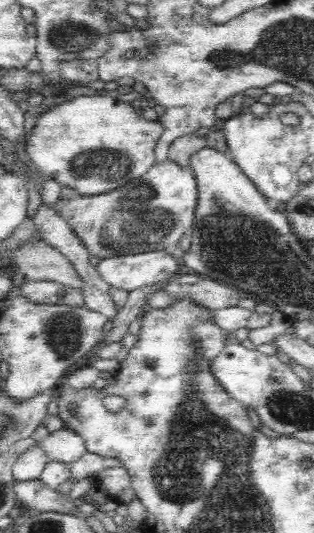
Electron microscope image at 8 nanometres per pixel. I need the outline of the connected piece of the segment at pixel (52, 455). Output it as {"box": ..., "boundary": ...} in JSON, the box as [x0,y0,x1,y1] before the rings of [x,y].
{"box":[39,427,87,465],"boundary":[[[63,427],[43,438],[39,445],[46,453],[48,462],[57,461],[71,465],[87,453],[85,440],[75,431]]]}

